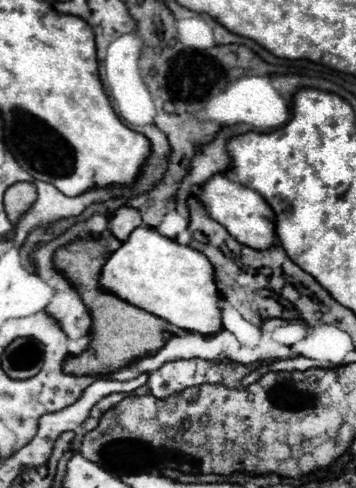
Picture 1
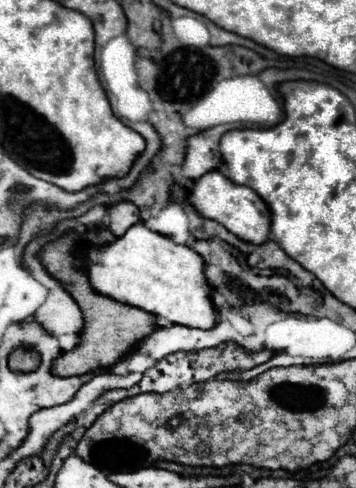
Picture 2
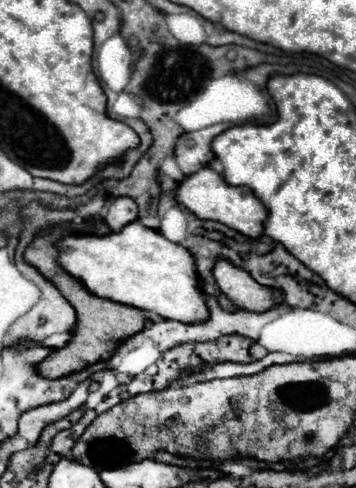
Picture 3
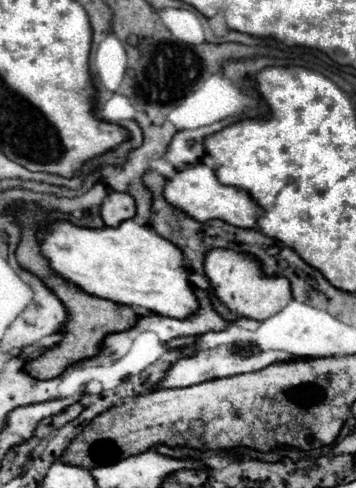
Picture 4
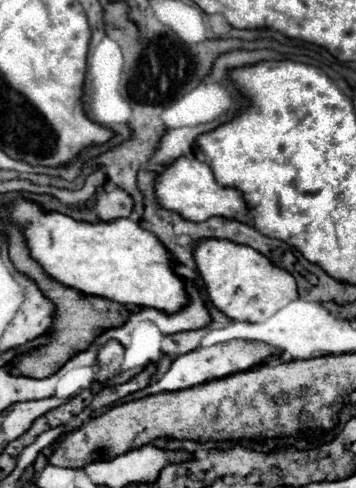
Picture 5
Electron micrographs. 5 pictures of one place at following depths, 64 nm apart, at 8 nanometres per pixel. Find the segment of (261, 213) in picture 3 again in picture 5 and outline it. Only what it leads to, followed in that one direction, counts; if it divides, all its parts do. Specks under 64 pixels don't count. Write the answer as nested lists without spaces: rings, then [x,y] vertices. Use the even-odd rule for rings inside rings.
[[[180,156],[174,162],[166,164],[162,172],[156,174],[154,194],[156,194],[156,202],[164,210],[176,212],[192,222],[204,222],[212,216],[224,216],[224,218],[234,218],[236,214],[244,218],[248,216],[248,208],[240,192],[236,192],[234,188],[220,188],[214,180],[210,166],[206,162],[200,162],[196,156]]]

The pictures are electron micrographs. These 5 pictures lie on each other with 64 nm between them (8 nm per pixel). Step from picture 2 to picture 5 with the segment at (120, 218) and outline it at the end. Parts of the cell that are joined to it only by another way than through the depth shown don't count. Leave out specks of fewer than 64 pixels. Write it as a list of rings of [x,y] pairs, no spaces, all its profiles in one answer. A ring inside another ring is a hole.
[[[100,186],[96,190],[96,214],[100,220],[126,218],[132,212],[132,198],[118,186]]]

